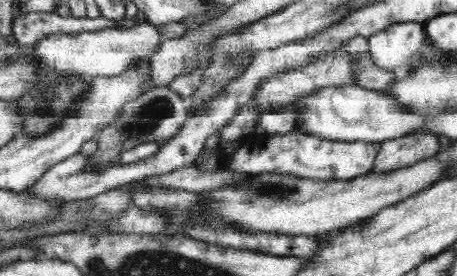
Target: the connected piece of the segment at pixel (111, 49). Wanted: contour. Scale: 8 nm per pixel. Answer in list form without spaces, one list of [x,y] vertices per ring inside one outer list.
[[[142,22],[130,29],[98,29],[83,33],[54,33],[40,39],[33,48],[36,57],[50,70],[58,73],[74,73],[86,77],[116,76],[130,72],[151,58],[160,49],[163,38],[152,22]]]

